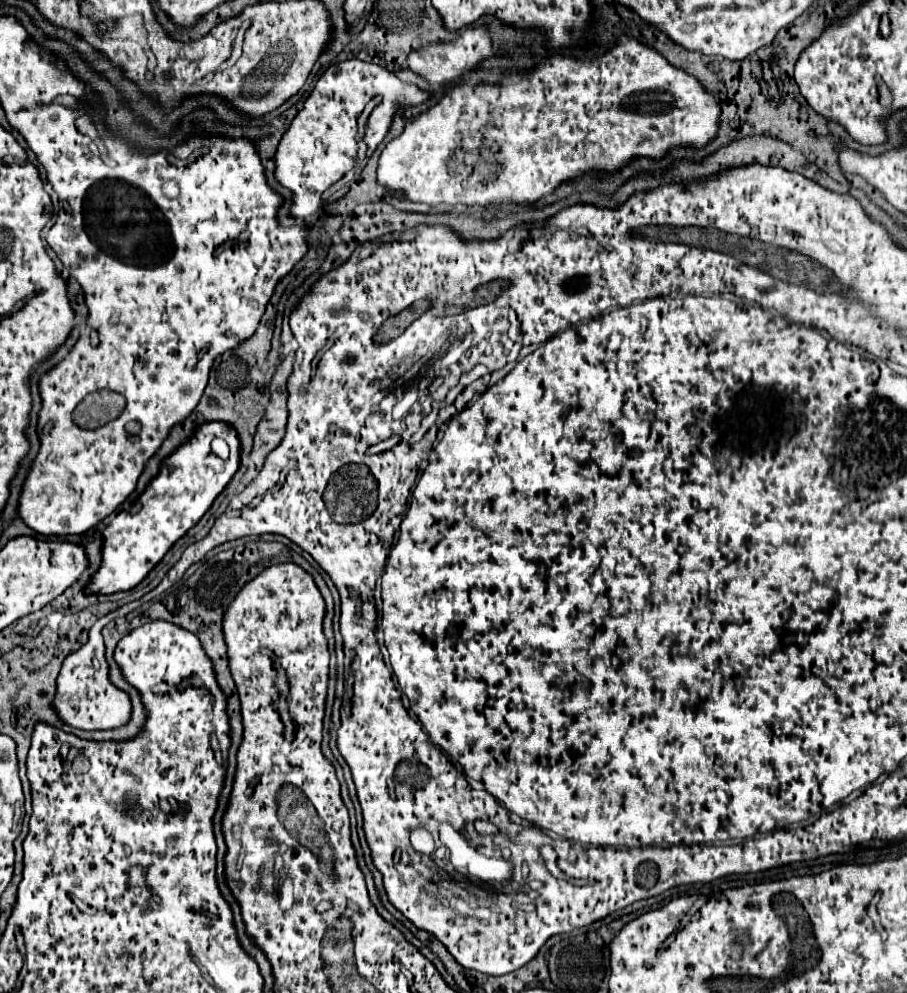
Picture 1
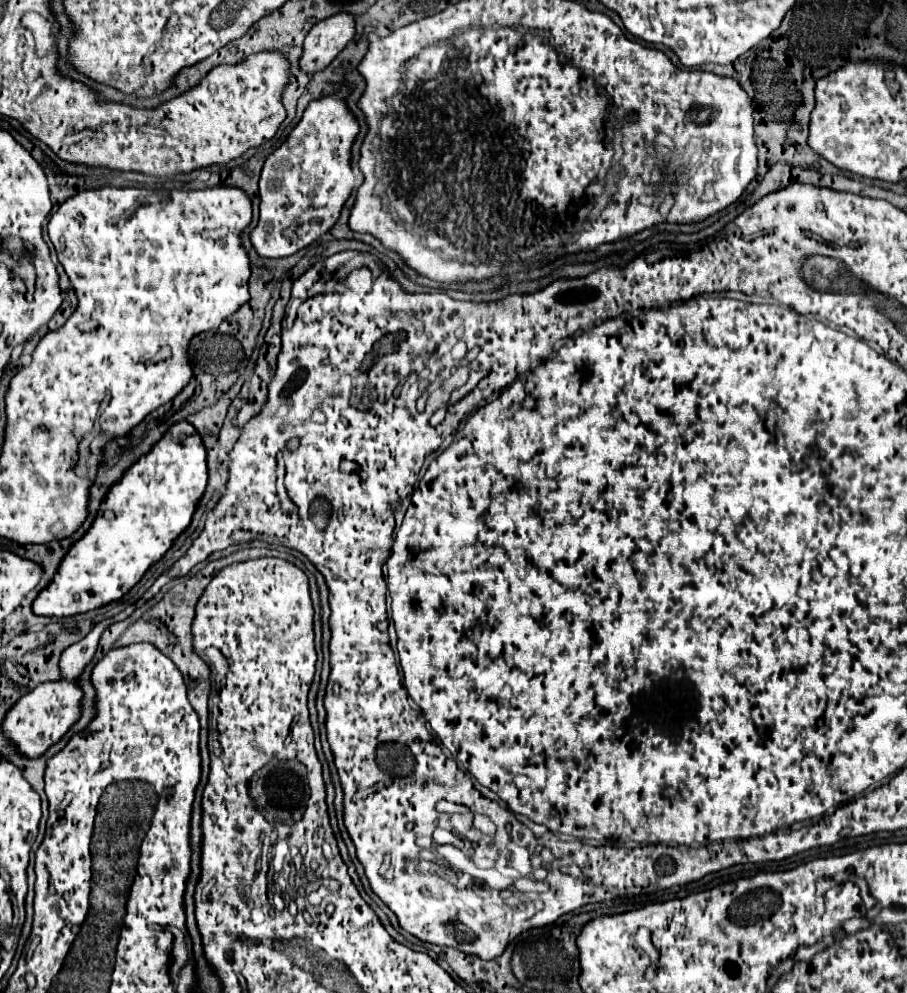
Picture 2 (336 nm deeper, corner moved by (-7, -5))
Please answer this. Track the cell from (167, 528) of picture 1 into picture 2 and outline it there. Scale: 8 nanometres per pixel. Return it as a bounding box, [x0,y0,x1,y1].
[33,422,209,618]

